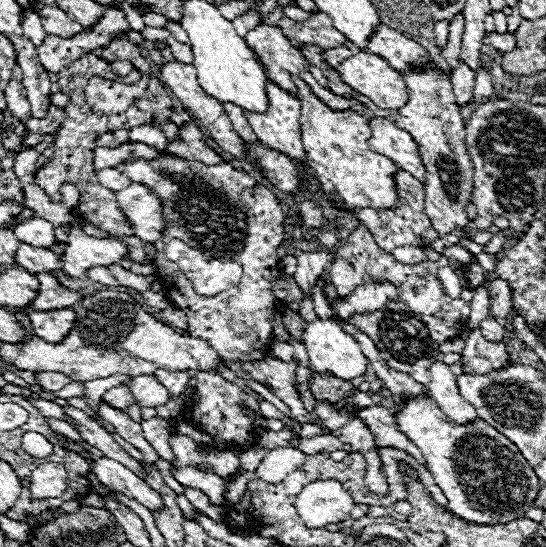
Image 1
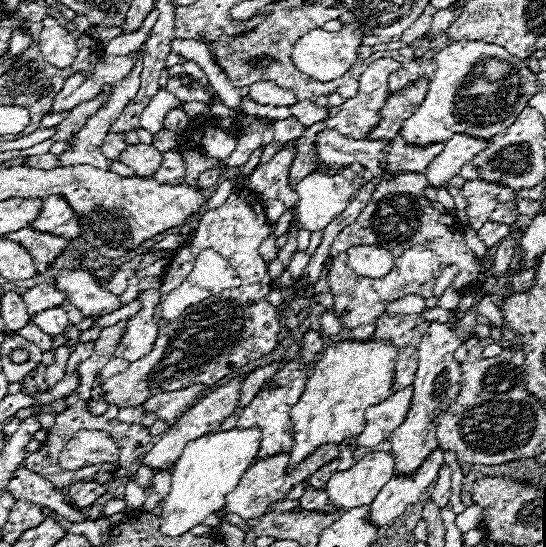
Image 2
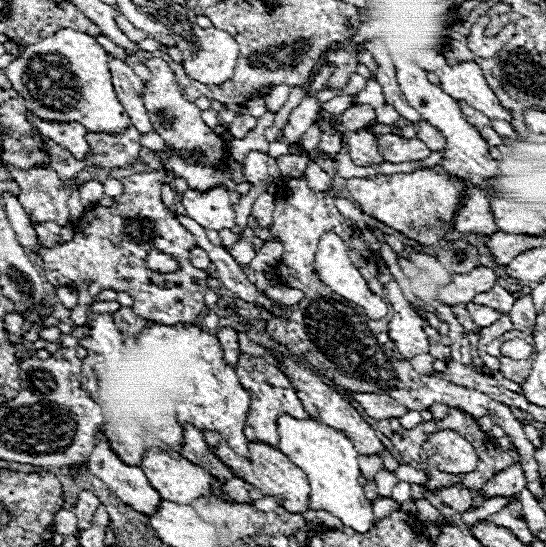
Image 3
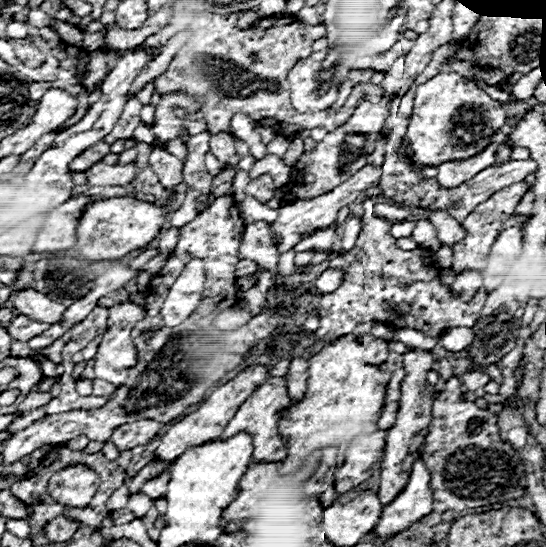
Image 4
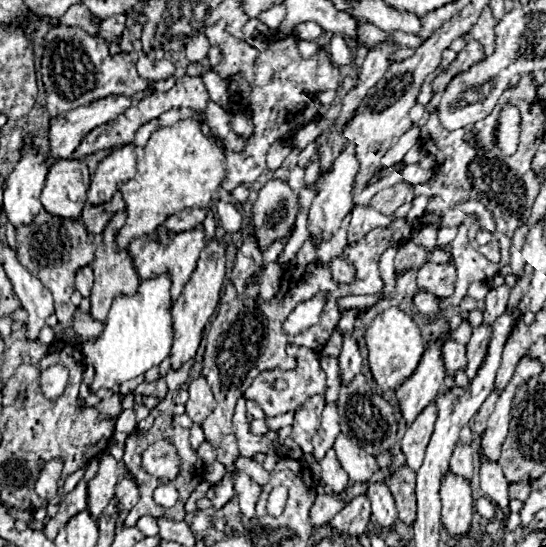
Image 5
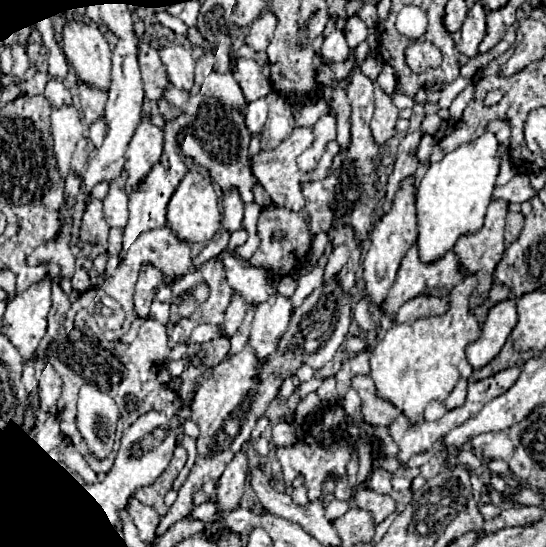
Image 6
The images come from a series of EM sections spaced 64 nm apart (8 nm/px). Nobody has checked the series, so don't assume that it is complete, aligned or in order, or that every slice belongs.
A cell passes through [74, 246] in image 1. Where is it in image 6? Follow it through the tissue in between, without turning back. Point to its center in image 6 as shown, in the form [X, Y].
[223, 85]

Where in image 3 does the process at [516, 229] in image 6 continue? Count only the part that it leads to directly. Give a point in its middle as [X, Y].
[236, 491]

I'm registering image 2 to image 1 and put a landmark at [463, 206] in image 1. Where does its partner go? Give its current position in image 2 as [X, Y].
[455, 361]

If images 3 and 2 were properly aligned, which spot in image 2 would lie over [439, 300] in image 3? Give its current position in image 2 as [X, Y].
[99, 303]

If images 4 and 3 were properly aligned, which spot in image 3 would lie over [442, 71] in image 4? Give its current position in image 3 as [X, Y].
[75, 27]

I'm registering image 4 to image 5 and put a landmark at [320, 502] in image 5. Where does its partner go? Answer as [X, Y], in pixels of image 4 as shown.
[0, 354]

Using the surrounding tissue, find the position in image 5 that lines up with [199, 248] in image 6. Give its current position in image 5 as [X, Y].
[388, 305]

